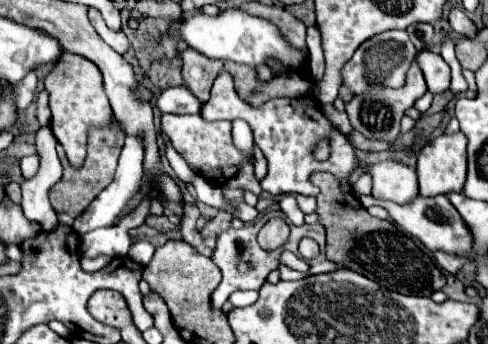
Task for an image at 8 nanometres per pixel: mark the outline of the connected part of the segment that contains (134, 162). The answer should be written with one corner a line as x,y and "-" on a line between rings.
127,137
125,139
125,145
123,145
123,151
121,151
121,157
119,157
119,165
117,165
117,171
115,171
115,179
111,181
111,185
107,189
103,189
95,201
73,221
73,231
77,231
79,235
85,235
97,227
109,227
117,221
119,213
123,211
125,203
131,199
131,195
135,191
139,191
139,185
141,185
141,177
143,177
143,153
145,153
145,145
143,145
143,139
141,137

